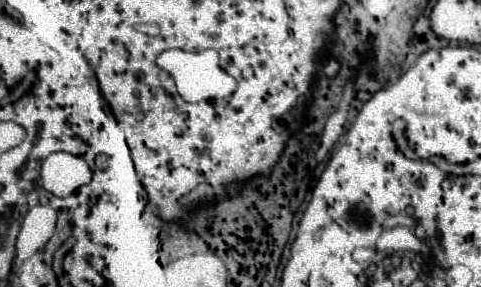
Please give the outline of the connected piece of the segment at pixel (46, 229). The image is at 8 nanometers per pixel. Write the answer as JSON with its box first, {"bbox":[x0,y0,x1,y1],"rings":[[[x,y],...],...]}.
{"bbox":[16,206,56,262],"rings":[[[34,206],[28,210],[18,240],[16,240],[16,260],[24,262],[34,256],[54,234],[56,212],[50,206]]]}

